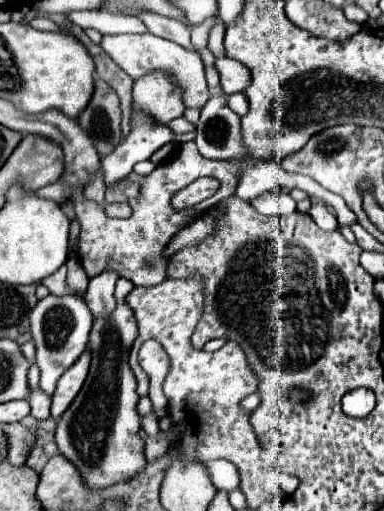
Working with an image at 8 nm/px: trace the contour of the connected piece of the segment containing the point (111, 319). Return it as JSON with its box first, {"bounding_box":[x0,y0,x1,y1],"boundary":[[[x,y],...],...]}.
{"bounding_box":[56,278,146,490],"boundary":[[[120,278],[114,292],[116,310],[94,320],[88,342],[92,356],[88,378],[60,418],[60,428],[56,428],[58,450],[80,470],[86,486],[94,490],[128,480],[146,464],[144,440],[138,436],[142,426],[136,410],[140,396],[136,394],[136,378],[128,366],[128,354],[138,336],[136,318],[124,300],[132,288],[132,282]]]}

